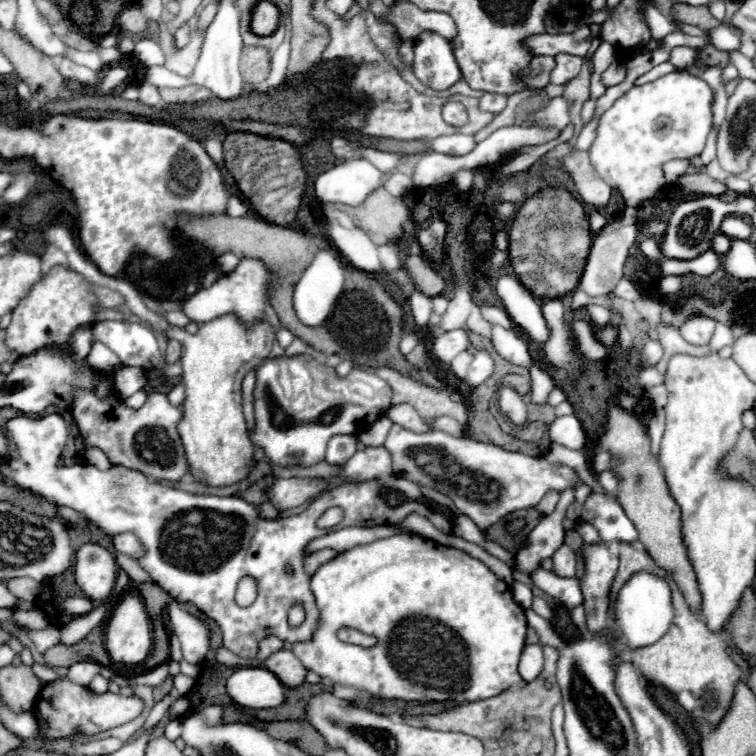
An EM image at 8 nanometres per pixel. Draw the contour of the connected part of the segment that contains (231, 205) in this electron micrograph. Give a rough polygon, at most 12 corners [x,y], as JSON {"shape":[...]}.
{"shape":[[236,196],[228,202],[230,216],[248,216],[250,208]]}

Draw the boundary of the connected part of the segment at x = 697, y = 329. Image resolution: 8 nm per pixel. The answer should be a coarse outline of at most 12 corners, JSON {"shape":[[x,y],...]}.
{"shape":[[696,312],[680,324],[694,346],[706,346],[716,320]]}

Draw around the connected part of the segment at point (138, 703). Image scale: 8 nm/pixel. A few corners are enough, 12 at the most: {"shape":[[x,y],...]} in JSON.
{"shape":[[66,678],[36,704],[44,738],[98,734],[138,718],[144,700],[92,694]]}

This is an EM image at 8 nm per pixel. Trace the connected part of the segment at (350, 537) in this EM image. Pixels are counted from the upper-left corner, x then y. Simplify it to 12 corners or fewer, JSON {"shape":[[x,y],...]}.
{"shape":[[389,524],[342,528],[314,540],[308,552],[336,552],[408,530]]}

